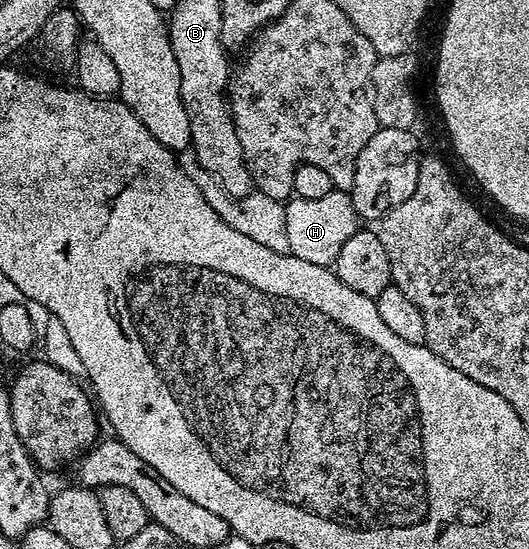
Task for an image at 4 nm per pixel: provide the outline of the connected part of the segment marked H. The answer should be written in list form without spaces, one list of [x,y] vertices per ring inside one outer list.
[[[334,189],[330,195],[321,199],[291,198],[286,204],[286,232],[289,234],[289,252],[292,256],[303,259],[306,263],[317,264],[318,266],[333,266],[336,262],[338,252],[342,244],[350,239],[352,234],[360,227],[360,218],[354,211],[351,194],[345,190]]]

